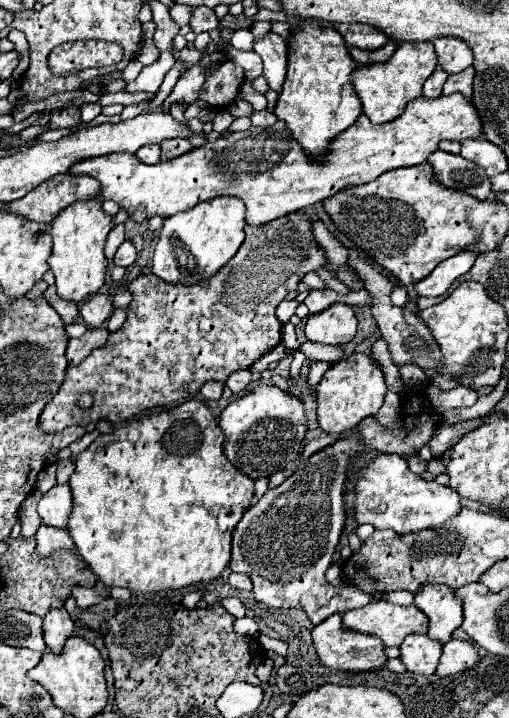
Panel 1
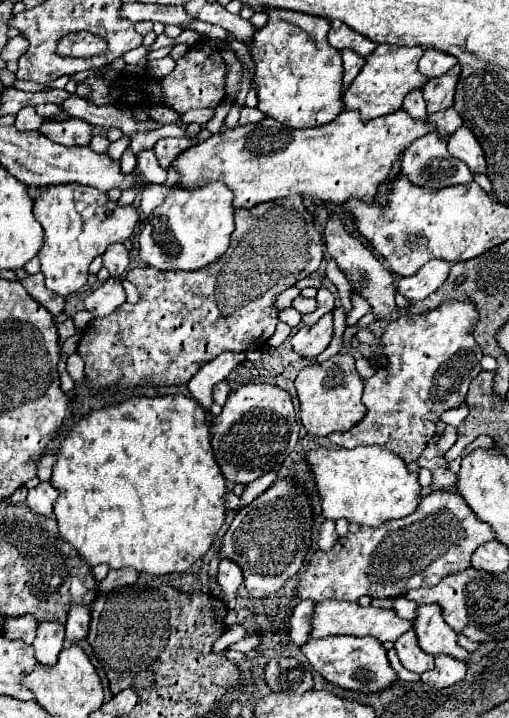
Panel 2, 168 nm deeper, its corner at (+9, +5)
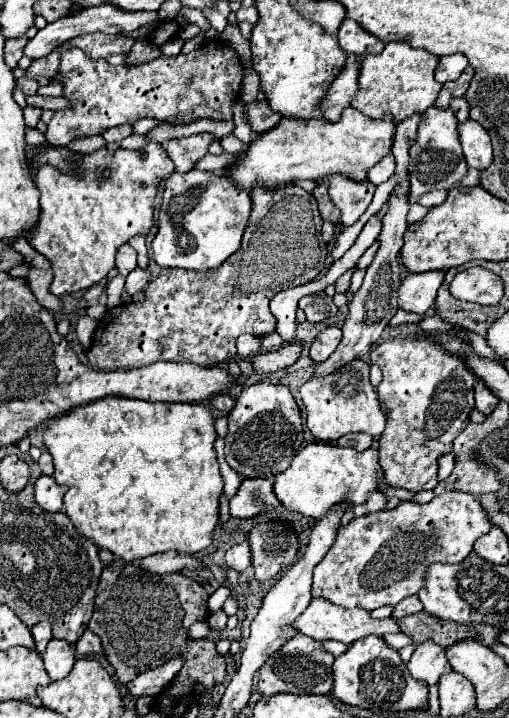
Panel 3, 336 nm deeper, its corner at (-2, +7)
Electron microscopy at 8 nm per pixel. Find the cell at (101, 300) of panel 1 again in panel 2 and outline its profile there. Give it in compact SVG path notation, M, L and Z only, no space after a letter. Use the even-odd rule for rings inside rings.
M107 279L97 287L89 297L85 297L85 311L89 311L93 317L105 317L113 313L121 303L125 301L125 291L121 281L117 279Z

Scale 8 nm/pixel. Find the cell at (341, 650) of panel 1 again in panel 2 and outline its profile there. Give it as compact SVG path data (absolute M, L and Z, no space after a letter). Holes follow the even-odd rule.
M309 635L309 641L301 647L301 651L309 659L315 671L319 671L327 681L345 689L375 693L389 687L389 683L397 681L397 675L389 665L383 645L375 641L373 637L359 639L359 637L349 637L349 635L329 635L323 639L315 639Z

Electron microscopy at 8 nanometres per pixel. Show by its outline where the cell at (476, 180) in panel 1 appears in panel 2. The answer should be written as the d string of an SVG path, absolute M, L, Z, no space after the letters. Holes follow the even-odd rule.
M429 133L413 141L401 159L401 173L413 183L431 189L449 185L465 185L473 181L473 173L463 161L447 153L447 141L437 133Z

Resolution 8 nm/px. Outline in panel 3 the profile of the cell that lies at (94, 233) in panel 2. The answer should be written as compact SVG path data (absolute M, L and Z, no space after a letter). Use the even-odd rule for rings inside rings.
M146 143L136 151L98 149L82 157L78 153L72 163L72 173L62 173L54 165L42 165L34 173L42 197L40 217L28 243L52 265L52 295L84 291L106 279L114 269L118 247L136 235L146 237L152 229L158 181L174 173L172 161L158 143ZM106 169L110 171L108 177L104 175Z

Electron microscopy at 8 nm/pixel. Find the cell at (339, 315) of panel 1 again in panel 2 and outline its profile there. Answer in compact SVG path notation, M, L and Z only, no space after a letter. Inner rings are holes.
M333 311L325 313L315 325L303 325L291 339L293 351L301 357L315 357L327 349L333 339Z

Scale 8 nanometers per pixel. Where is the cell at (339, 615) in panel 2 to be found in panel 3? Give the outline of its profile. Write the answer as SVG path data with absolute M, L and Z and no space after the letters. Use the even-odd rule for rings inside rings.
M312 599L308 609L294 621L294 627L296 631L300 631L302 635L308 635L316 641L328 641L328 639L334 639L334 641L342 641L346 645L358 641L358 639L364 639L368 635L386 635L386 633L400 633L400 627L396 625L396 621L392 617L388 619L372 619L370 613L366 609L344 609L344 607L338 607L338 605L332 605L330 601L326 599Z

